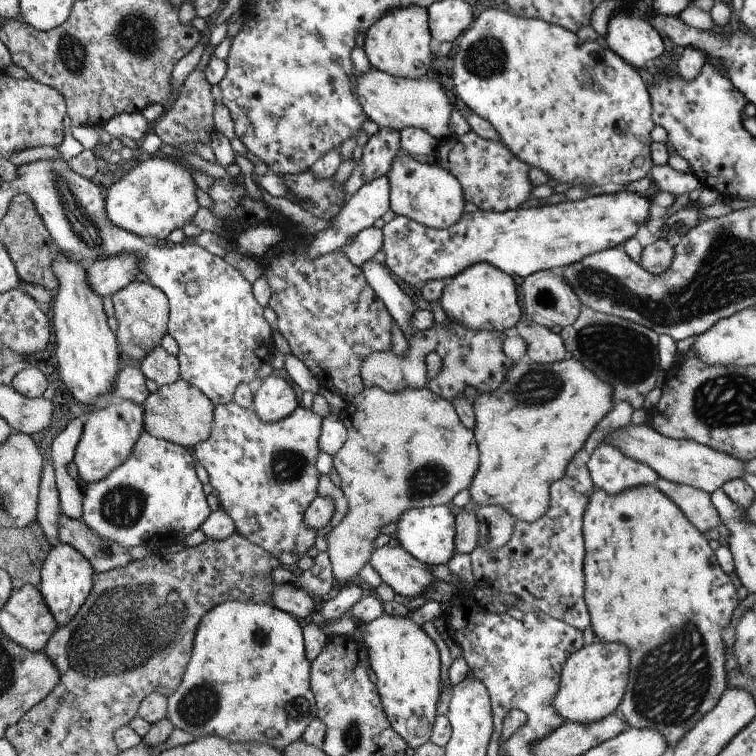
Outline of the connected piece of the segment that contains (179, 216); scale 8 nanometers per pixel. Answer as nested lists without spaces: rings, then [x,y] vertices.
[[[163,155],[137,157],[125,169],[121,180],[115,179],[107,194],[108,218],[112,224],[139,235],[142,238],[157,238],[160,243],[172,230],[190,224],[198,210],[196,190],[190,168],[183,161]]]

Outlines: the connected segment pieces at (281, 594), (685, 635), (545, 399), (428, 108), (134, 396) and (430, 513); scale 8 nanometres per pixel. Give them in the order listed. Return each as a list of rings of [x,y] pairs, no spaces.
[[[275,584],[272,590],[272,606],[283,610],[286,614],[291,614],[301,623],[310,619],[310,615],[317,612],[319,601],[315,600],[304,590],[298,590],[290,584]]]
[[[644,484],[644,486],[634,486],[624,490],[618,496],[610,496],[604,490],[600,490],[598,486],[594,486],[590,498],[588,498],[588,506],[584,510],[583,516],[583,538],[585,544],[584,557],[584,598],[588,612],[591,618],[591,628],[597,636],[597,640],[604,642],[620,642],[630,650],[630,674],[628,674],[628,684],[626,685],[624,696],[620,701],[620,706],[616,710],[616,714],[620,714],[620,718],[624,718],[628,722],[628,726],[632,728],[650,728],[650,730],[658,730],[668,748],[674,748],[680,738],[686,736],[688,730],[692,730],[706,712],[710,712],[716,706],[718,700],[727,689],[726,682],[726,656],[724,650],[724,642],[722,642],[722,630],[730,622],[732,612],[738,605],[738,597],[736,596],[736,587],[732,584],[732,580],[722,570],[720,563],[714,550],[710,547],[709,540],[706,539],[704,533],[686,518],[686,515],[666,496],[662,494],[655,484]]]
[[[528,355],[514,363],[514,366],[508,370],[508,374],[504,376],[498,390],[494,390],[490,394],[480,394],[473,402],[473,410],[476,416],[476,428],[473,431],[479,448],[479,465],[470,486],[467,488],[471,496],[471,506],[502,506],[504,510],[508,510],[514,516],[515,520],[522,520],[522,522],[534,522],[548,510],[550,506],[550,486],[566,474],[568,464],[572,462],[575,454],[584,450],[583,448],[595,427],[615,405],[614,400],[612,400],[612,386],[608,382],[602,382],[598,376],[594,376],[594,372],[584,368],[578,360],[568,356],[564,360],[552,363],[535,363],[529,360]]]
[[[371,67],[364,74],[356,73],[354,84],[354,96],[360,108],[379,128],[392,128],[398,131],[410,127],[420,128],[441,142],[451,136],[449,128],[452,102],[446,95],[447,90],[444,88],[442,77],[430,78],[426,74],[417,79],[402,78]]]
[[[125,365],[124,370],[116,376],[112,395],[142,405],[149,395],[146,379],[140,367]]]
[[[436,505],[426,508],[414,508],[406,510],[396,524],[396,532],[393,535],[398,538],[399,546],[408,554],[411,554],[422,564],[446,564],[456,552],[454,552],[454,538],[456,538],[455,524],[456,510],[449,505]]]

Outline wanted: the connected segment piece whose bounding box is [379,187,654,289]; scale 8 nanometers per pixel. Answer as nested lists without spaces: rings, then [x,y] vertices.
[[[622,187],[615,193],[590,195],[577,201],[564,201],[545,207],[518,208],[506,212],[479,209],[474,213],[462,214],[454,226],[443,229],[433,229],[406,216],[396,215],[381,228],[384,240],[379,257],[395,278],[400,278],[413,289],[430,280],[449,280],[465,268],[482,261],[500,268],[512,277],[526,278],[538,271],[576,264],[586,256],[620,247],[634,238],[640,224],[650,219],[650,208],[654,203],[653,196],[646,197],[642,193]]]

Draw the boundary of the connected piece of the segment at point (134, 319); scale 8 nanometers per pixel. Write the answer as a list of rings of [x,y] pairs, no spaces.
[[[132,281],[130,285],[124,286],[112,295],[115,310],[115,318],[118,321],[120,348],[124,350],[125,356],[142,362],[148,352],[152,352],[162,336],[168,332],[168,297],[150,282]]]

